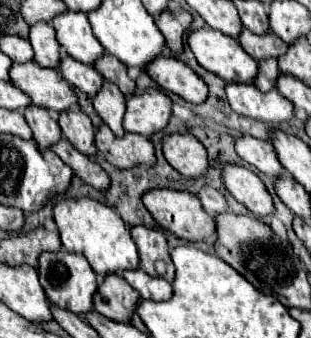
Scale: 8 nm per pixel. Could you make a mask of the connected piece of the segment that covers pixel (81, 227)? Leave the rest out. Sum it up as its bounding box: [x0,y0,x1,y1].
[54,197,140,277]

